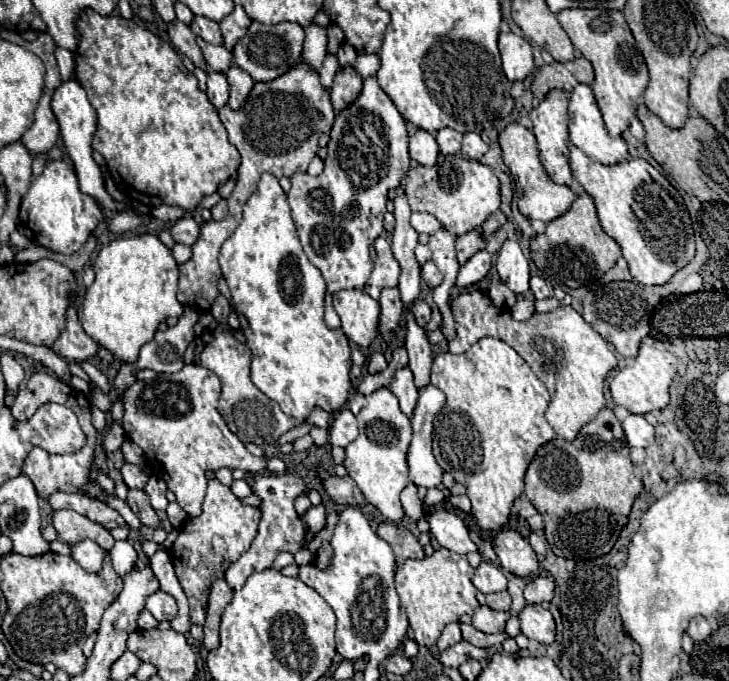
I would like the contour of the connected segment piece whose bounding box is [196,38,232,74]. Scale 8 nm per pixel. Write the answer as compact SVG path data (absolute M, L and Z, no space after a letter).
M198 38L196 40L204 58L206 58L206 64L208 64L208 70L214 70L214 72L226 72L232 64L232 54L224 48L224 46L214 46L214 44L208 44L206 40Z

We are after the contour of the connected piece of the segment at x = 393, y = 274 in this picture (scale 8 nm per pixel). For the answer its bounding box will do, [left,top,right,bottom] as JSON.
[364,236,400,298]

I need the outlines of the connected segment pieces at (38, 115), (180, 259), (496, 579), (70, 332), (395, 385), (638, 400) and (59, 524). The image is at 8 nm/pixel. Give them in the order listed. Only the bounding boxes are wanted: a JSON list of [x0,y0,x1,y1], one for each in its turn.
[[20,92,58,154],[172,242,192,264],[472,562,506,594],[52,306,100,362],[390,366,418,418],[610,346,678,414],[52,510,116,550]]

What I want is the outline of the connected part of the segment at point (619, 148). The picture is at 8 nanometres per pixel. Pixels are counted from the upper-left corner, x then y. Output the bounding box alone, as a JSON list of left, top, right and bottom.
[568,84,628,164]

